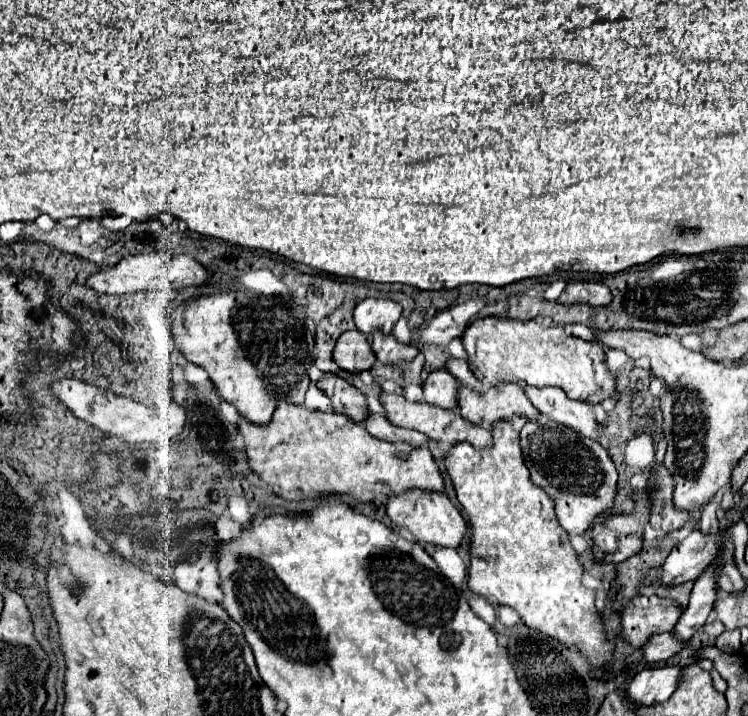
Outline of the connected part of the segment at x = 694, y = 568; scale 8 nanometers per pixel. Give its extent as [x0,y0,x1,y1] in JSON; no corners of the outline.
[656,530,718,586]

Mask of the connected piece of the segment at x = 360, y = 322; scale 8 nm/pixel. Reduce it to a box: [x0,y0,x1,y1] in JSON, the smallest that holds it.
[354,298,402,334]

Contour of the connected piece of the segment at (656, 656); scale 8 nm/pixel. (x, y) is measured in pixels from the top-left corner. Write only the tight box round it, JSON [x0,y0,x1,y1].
[642,634,684,664]

